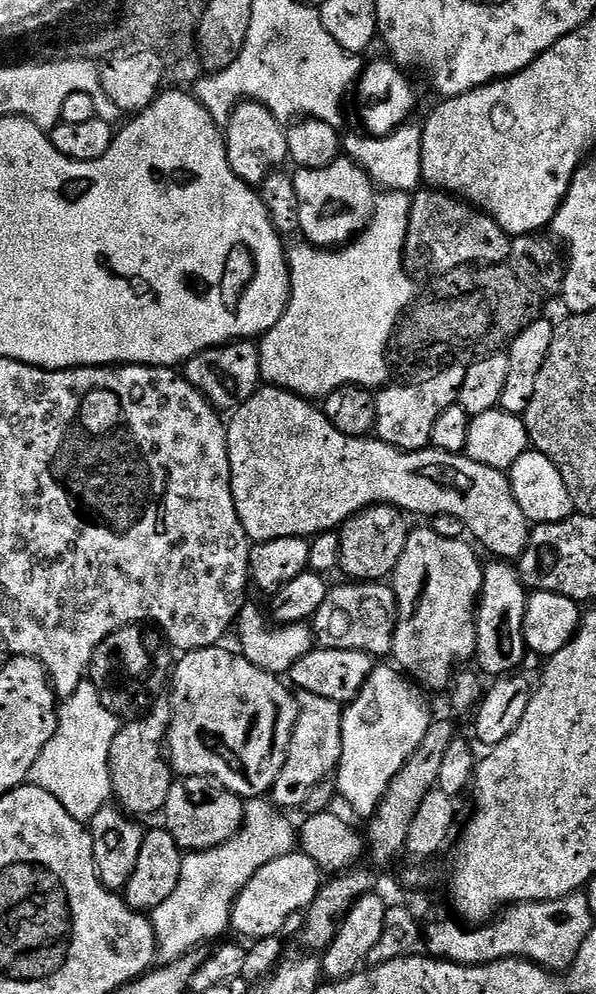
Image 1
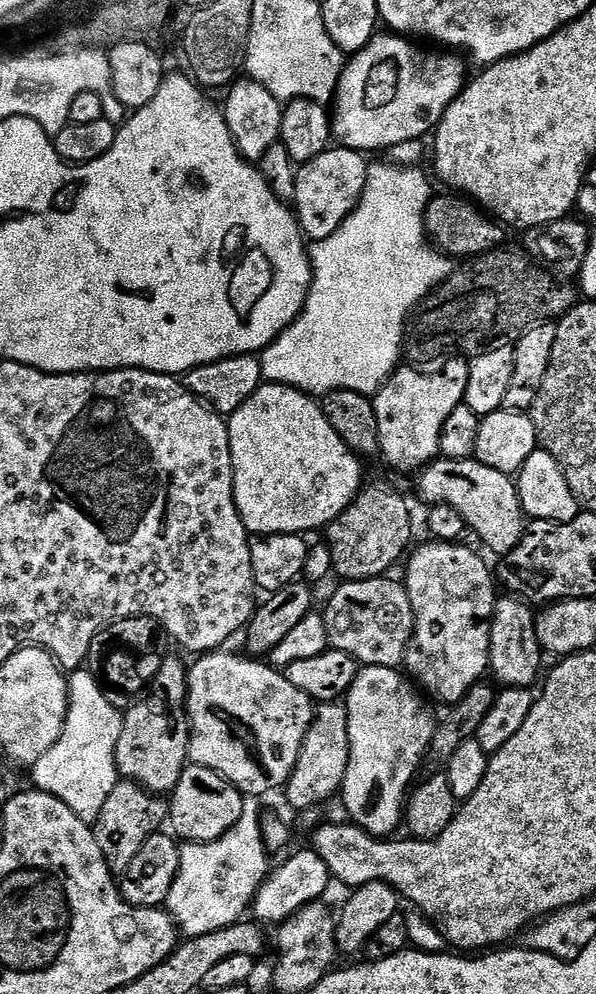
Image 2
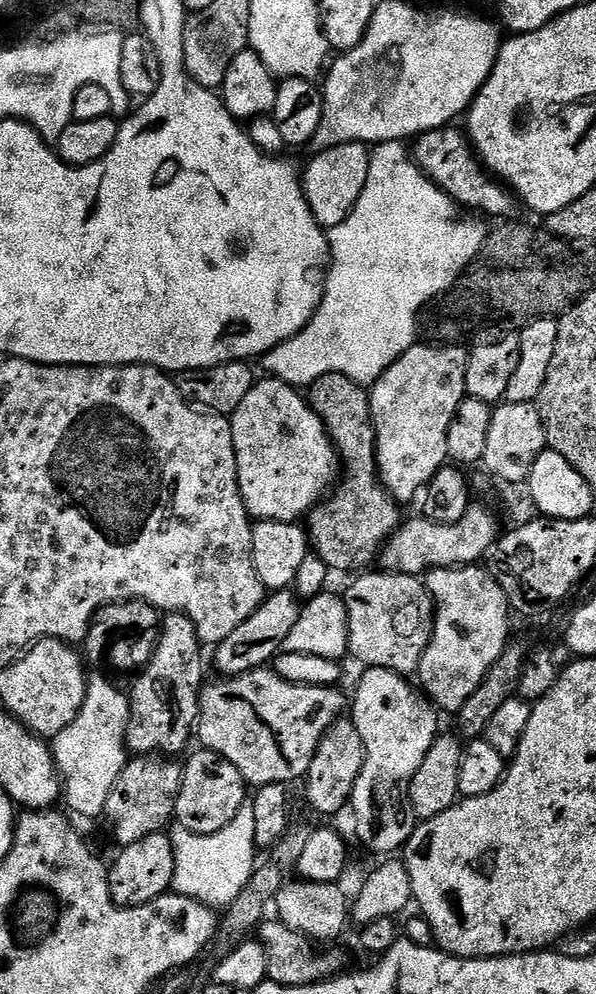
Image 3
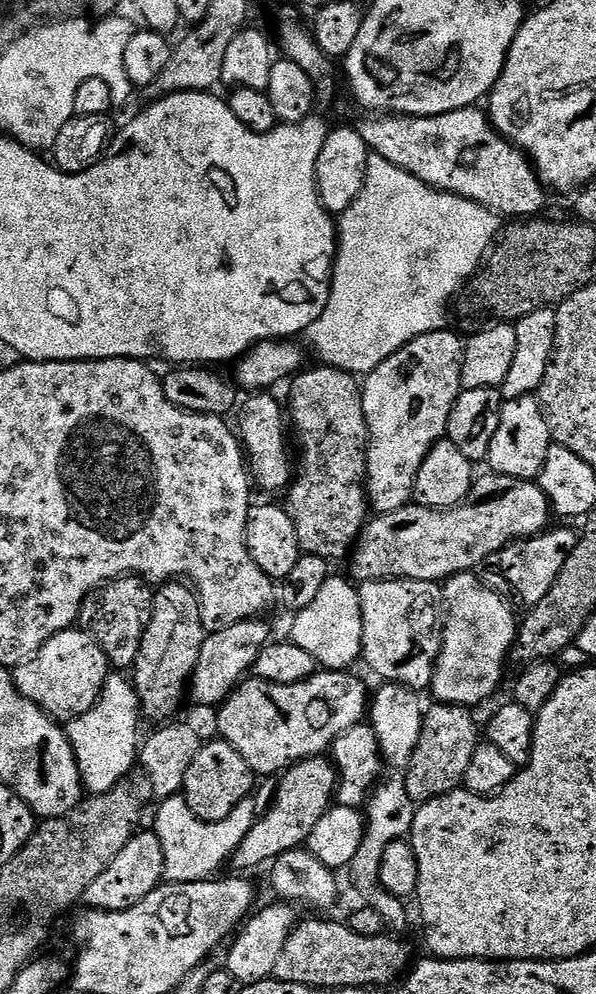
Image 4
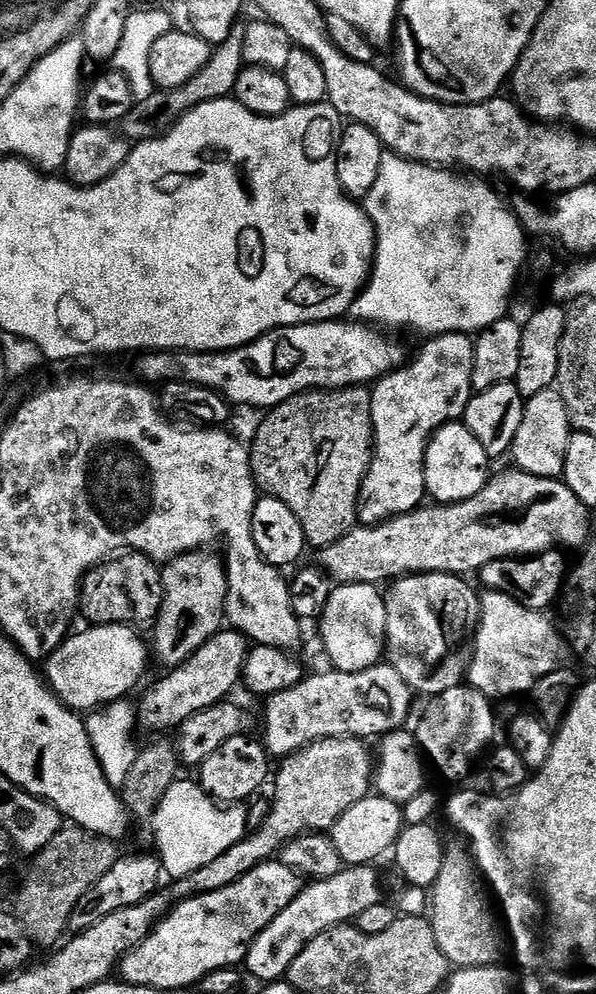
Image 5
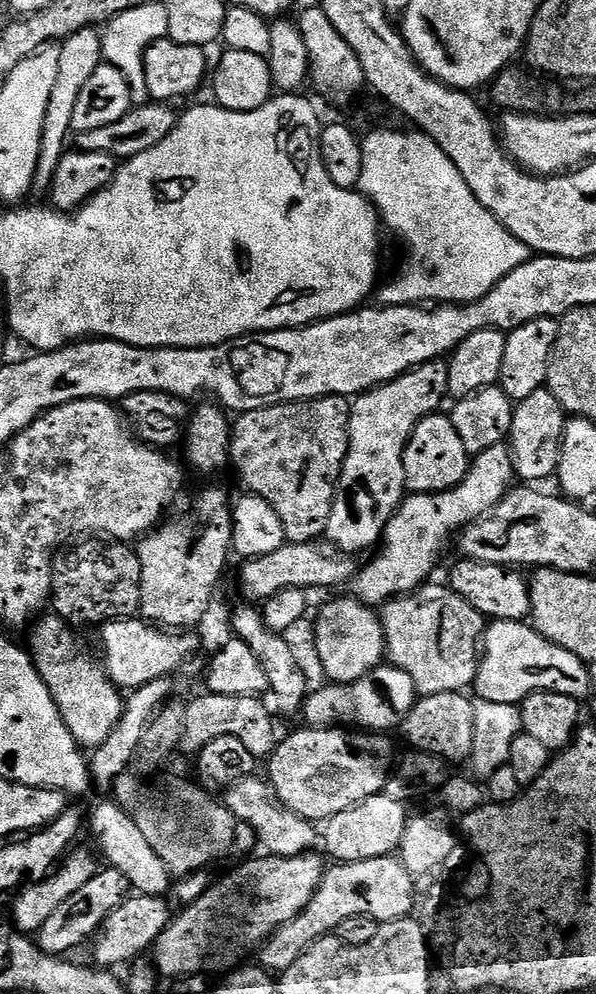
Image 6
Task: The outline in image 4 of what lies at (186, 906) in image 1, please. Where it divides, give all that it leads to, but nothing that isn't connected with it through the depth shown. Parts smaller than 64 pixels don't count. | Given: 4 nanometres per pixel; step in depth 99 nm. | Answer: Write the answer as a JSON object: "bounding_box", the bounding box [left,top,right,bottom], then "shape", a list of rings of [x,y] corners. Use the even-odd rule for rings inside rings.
{"bounding_box":[154,795,258,884],"shape":[[[183,795],[163,799],[156,812],[154,831],[164,850],[164,875],[173,884],[198,882],[217,875],[220,867],[227,865],[240,843],[258,819],[257,801],[243,800],[225,820],[206,822],[196,816]]]}

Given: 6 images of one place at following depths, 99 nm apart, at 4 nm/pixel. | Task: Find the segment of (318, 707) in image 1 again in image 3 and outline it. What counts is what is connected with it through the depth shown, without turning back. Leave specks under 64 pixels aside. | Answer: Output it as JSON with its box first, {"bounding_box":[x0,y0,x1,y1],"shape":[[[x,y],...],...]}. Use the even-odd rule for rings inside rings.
{"bounding_box":[303,718,364,816],"shape":[[[340,718],[322,738],[303,781],[308,804],[320,816],[336,816],[349,807],[358,774],[364,765],[364,740],[351,719]]]}

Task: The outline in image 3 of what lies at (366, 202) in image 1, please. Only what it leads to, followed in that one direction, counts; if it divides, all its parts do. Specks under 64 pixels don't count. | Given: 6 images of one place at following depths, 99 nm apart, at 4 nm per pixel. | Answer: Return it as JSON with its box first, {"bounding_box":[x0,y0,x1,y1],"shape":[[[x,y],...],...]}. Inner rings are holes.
{"bounding_box":[303,142,370,230],"shape":[[[360,142],[335,144],[332,148],[317,151],[316,157],[309,162],[308,169],[303,169],[304,197],[314,218],[325,230],[336,228],[351,214],[352,207],[356,205],[362,194],[362,186],[366,186],[370,152],[362,145]]]}

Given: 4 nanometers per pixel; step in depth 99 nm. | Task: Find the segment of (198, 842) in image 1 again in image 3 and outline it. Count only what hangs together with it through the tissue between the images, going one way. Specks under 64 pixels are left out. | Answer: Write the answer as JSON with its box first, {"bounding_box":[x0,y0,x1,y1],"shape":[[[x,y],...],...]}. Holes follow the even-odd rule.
{"bounding_box":[174,751,246,836],"shape":[[[199,751],[189,758],[188,764],[183,765],[174,820],[179,827],[194,834],[209,836],[225,828],[238,814],[240,807],[246,802],[246,785],[233,764],[213,752]]]}

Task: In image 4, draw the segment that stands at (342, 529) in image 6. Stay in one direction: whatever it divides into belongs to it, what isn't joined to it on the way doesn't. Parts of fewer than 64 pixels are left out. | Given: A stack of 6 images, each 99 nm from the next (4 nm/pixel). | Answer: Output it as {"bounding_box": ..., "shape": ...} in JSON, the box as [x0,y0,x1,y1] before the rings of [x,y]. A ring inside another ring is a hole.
{"bounding_box":[362,330,465,514],"shape":[[[441,330],[438,332],[427,332],[425,336],[414,338],[405,348],[400,348],[390,358],[386,358],[386,362],[382,362],[374,371],[367,373],[366,379],[362,384],[364,394],[364,413],[368,419],[368,479],[366,481],[366,495],[369,505],[377,513],[383,514],[393,512],[399,508],[407,508],[413,499],[416,490],[416,479],[418,472],[422,466],[422,462],[426,458],[426,454],[430,454],[432,447],[440,440],[445,439],[448,431],[448,423],[450,422],[450,414],[454,410],[454,402],[460,397],[462,385],[462,366],[464,365],[464,346],[465,341],[459,340],[454,333],[449,330]]]}

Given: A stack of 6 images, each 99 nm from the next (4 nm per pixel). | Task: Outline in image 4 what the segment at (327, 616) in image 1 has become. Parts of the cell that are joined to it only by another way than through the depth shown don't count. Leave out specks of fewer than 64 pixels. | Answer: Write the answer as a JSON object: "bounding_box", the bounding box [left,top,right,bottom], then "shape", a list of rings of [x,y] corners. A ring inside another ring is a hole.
{"bounding_box":[358,580,442,690],"shape":[[[369,580],[361,583],[358,588],[360,605],[364,614],[364,650],[362,653],[363,663],[368,663],[378,675],[381,681],[404,685],[415,690],[428,690],[432,686],[432,676],[436,673],[436,660],[440,657],[442,647],[442,588],[439,583],[431,580]]]}

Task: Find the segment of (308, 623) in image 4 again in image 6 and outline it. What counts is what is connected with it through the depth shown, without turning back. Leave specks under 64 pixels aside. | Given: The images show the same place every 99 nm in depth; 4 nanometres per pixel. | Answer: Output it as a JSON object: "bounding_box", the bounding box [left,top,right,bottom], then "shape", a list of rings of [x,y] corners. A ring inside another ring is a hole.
{"bounding_box":[316,598,386,684],"shape":[[[356,598],[336,600],[320,612],[316,620],[316,646],[324,671],[337,684],[349,684],[375,673],[386,656],[385,629],[381,617],[369,605]]]}

